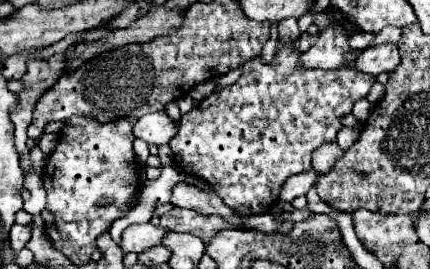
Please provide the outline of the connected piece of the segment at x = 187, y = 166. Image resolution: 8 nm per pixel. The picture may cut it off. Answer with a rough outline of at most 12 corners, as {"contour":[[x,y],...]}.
{"contour":[[293,43],[181,117],[185,175],[241,215],[311,169],[375,77]]}

